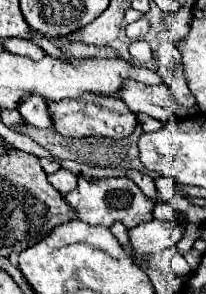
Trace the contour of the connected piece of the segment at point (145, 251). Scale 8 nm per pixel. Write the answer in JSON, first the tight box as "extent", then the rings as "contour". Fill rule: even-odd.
{"extent":[128,220,182,258],"contour":[[[150,220],[132,228],[128,234],[134,252],[140,258],[144,258],[144,256],[158,256],[162,250],[178,244],[182,238],[182,228],[178,222]]]}

